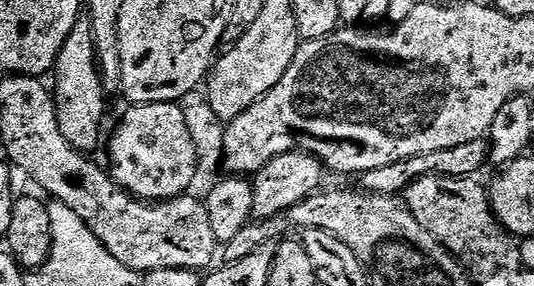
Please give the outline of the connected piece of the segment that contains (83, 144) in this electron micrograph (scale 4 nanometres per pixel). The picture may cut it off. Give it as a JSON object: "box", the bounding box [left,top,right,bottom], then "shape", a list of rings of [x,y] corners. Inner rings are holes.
{"box":[57,30,103,153],"shape":[[[80,30],[71,36],[59,54],[57,72],[57,102],[59,104],[59,124],[61,133],[84,153],[95,153],[99,147],[99,126],[103,123],[103,83],[99,80],[99,67],[95,64],[95,55],[91,50],[95,43],[87,31]]]}

